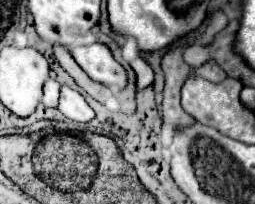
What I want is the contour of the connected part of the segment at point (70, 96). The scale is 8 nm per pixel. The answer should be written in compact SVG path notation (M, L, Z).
M62 85L60 89L58 109L66 119L76 121L76 123L88 123L90 119L94 119L92 107L84 101L84 97L78 91L70 89L68 85Z

